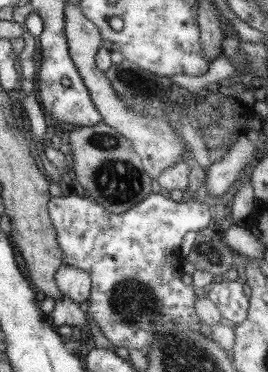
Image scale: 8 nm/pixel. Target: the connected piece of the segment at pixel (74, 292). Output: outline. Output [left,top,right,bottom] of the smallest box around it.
[54,264,92,305]

